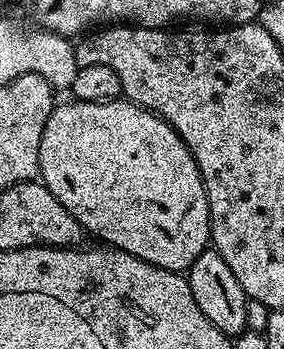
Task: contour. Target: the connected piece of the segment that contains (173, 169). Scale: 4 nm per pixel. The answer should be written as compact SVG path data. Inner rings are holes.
M125 99L117 101L69 100L63 105L62 102L55 104L54 109L48 115L48 123L44 123L44 135L40 139L40 163L38 164L41 184L45 185L48 191L52 191L56 199L60 199L60 203L80 222L87 234L95 233L102 240L99 242L122 249L125 253L131 253L133 257L144 259L161 269L171 269L174 273L189 270L191 263L211 244L210 208L204 179L200 175L200 167L188 151L186 144L180 139L180 135L176 135L173 127L162 117L157 117L152 111Z

